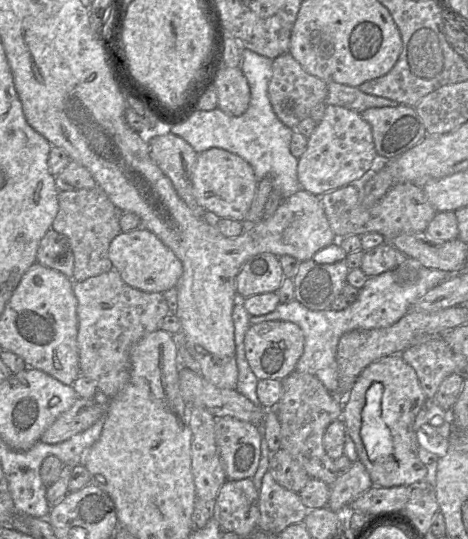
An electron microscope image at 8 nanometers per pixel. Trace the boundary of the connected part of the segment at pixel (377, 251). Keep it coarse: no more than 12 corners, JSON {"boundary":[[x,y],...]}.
{"boundary":[[390,242],[365,251],[367,277],[394,270],[405,256]]}

